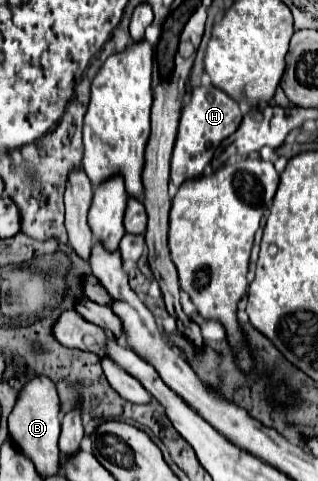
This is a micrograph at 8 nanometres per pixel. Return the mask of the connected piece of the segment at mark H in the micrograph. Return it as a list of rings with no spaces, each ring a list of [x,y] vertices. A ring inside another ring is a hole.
[[[198,86],[192,90],[188,98],[188,106],[182,108],[180,124],[178,124],[178,136],[174,142],[172,152],[172,182],[174,186],[180,186],[186,180],[200,178],[206,164],[214,158],[214,150],[220,146],[224,138],[234,134],[242,122],[242,112],[230,96],[226,96],[222,90],[214,86]]]

